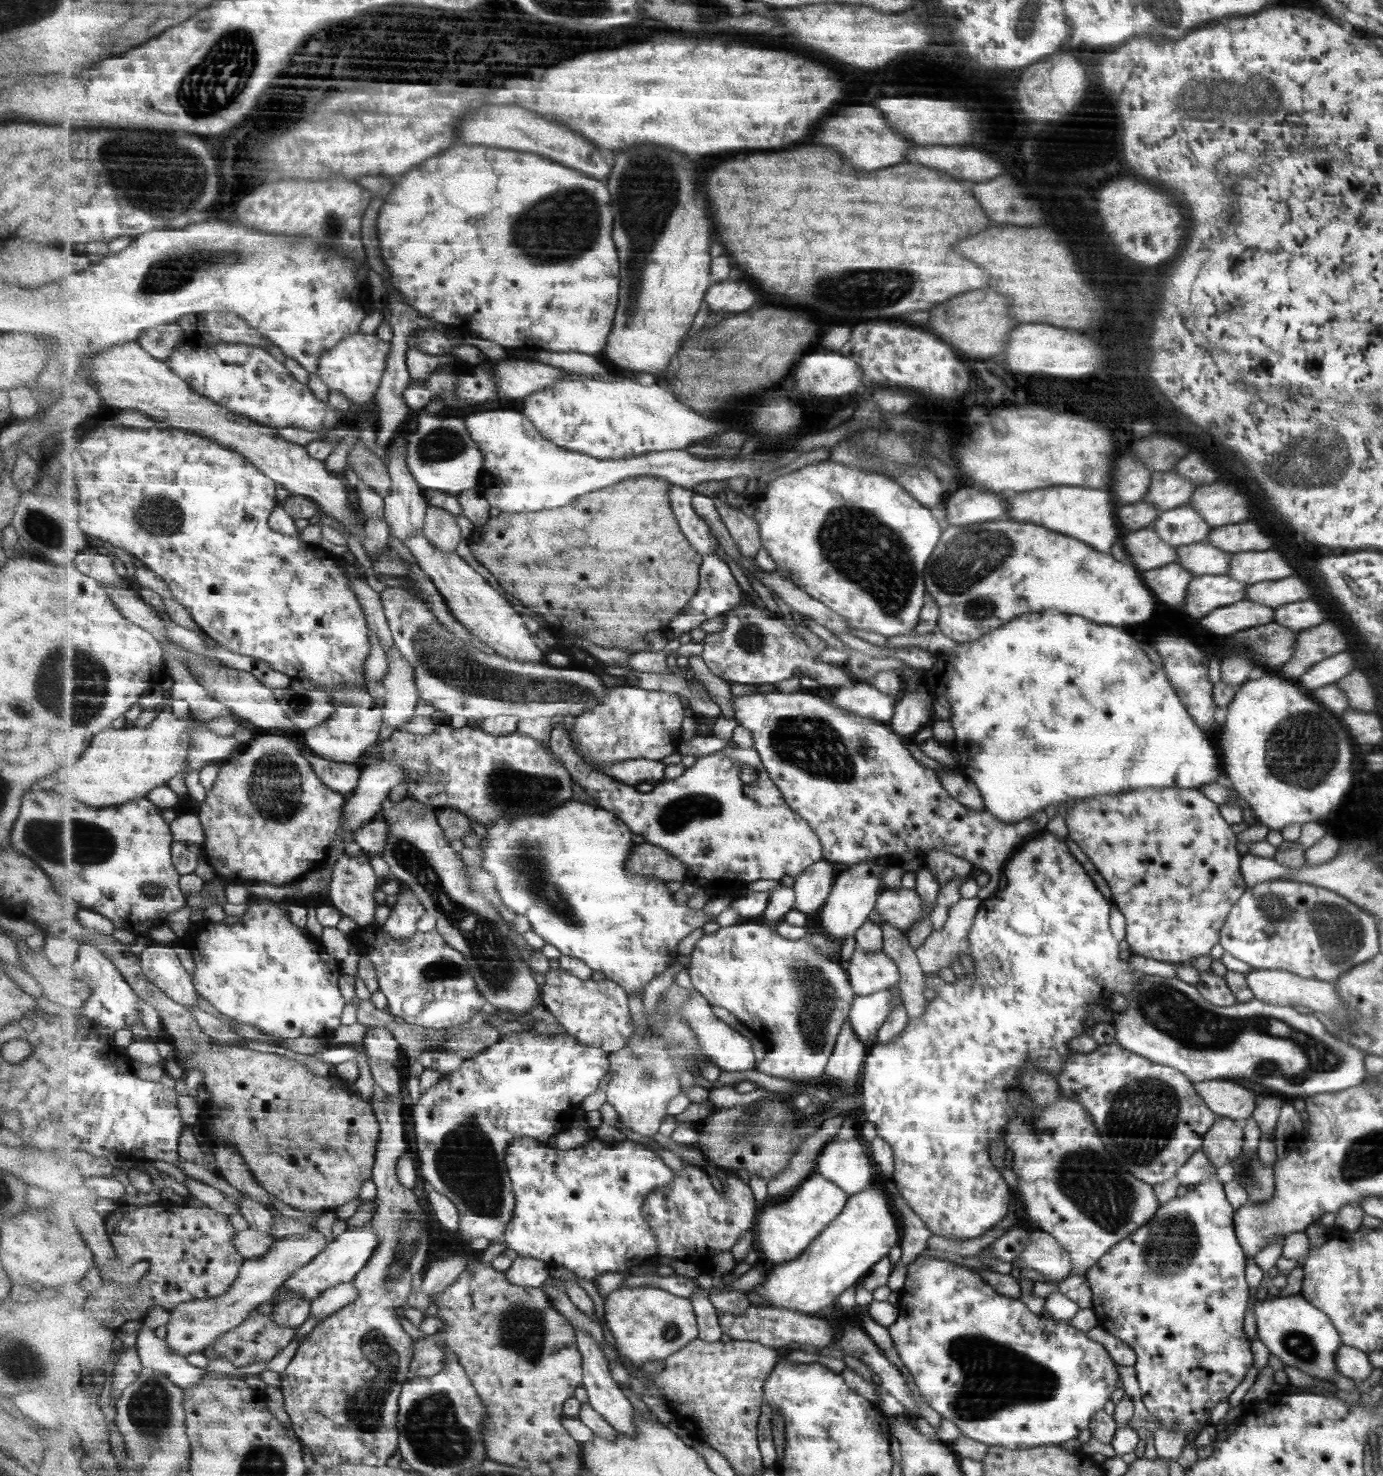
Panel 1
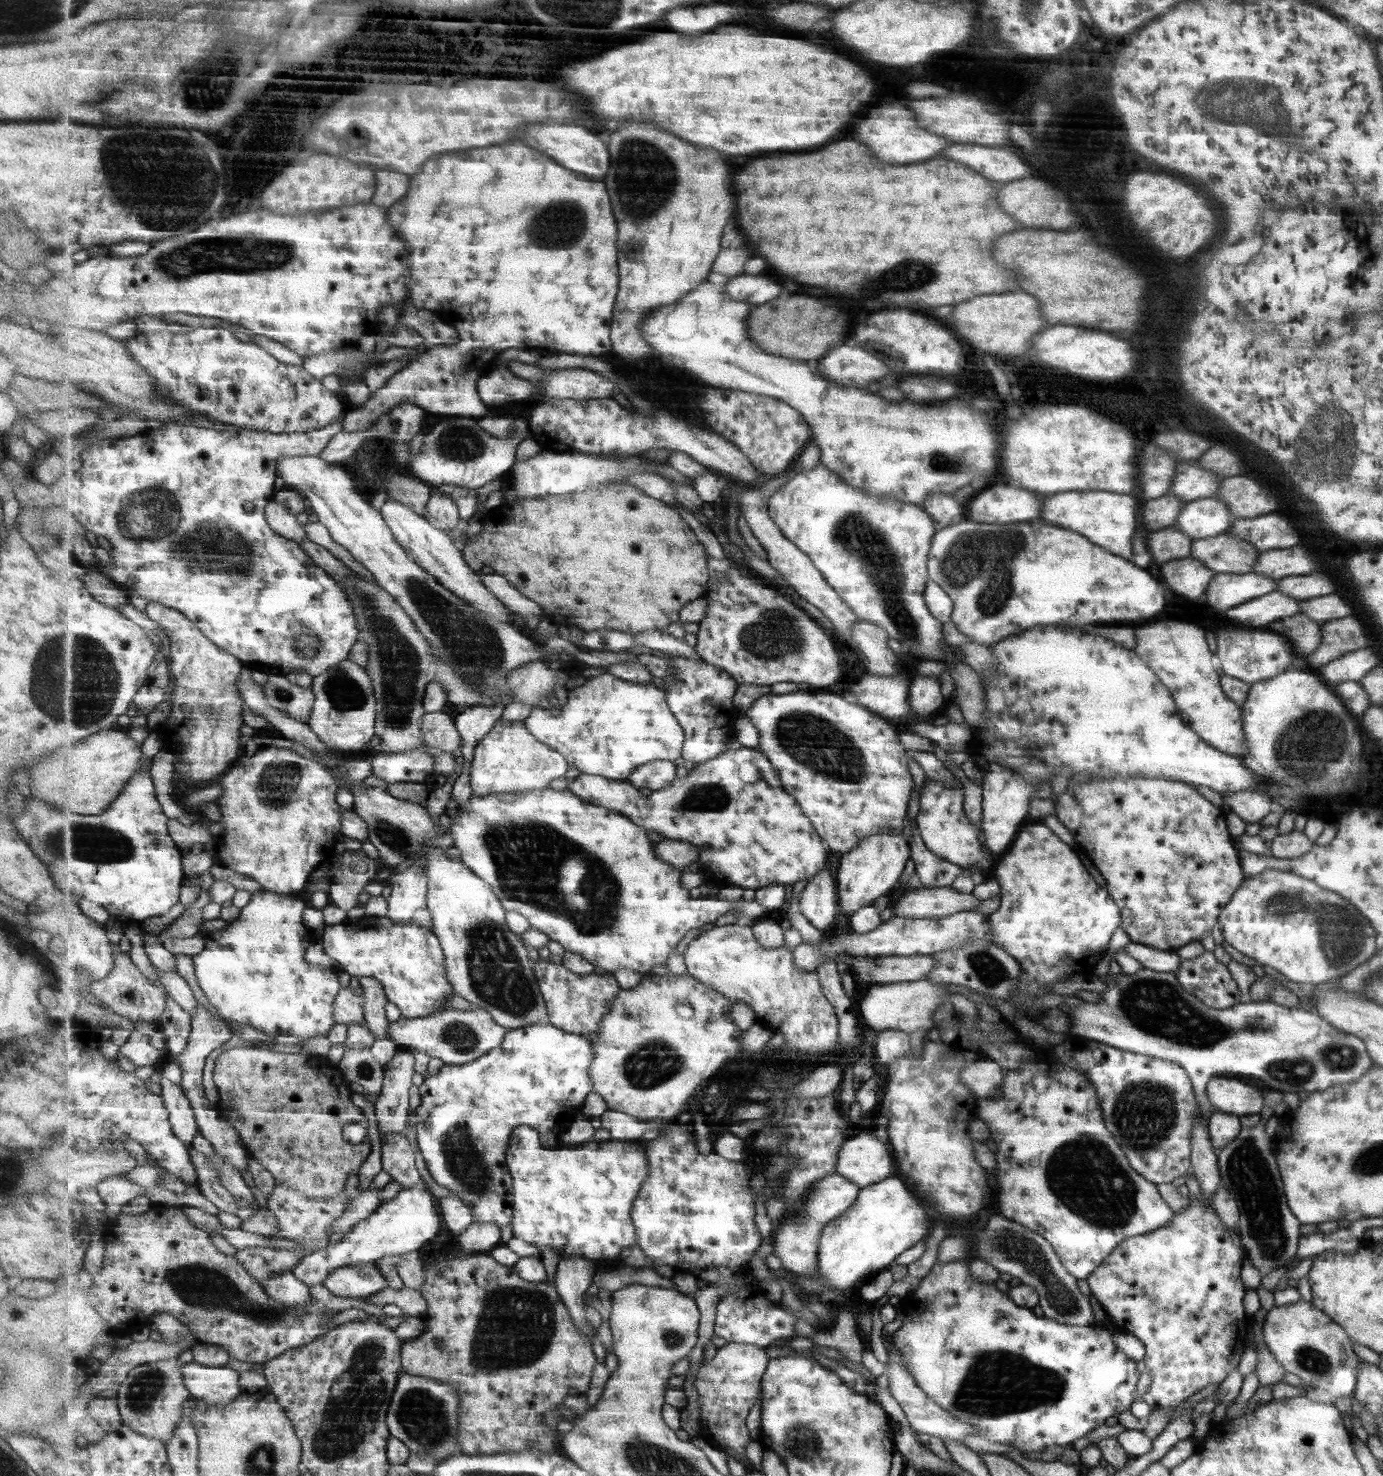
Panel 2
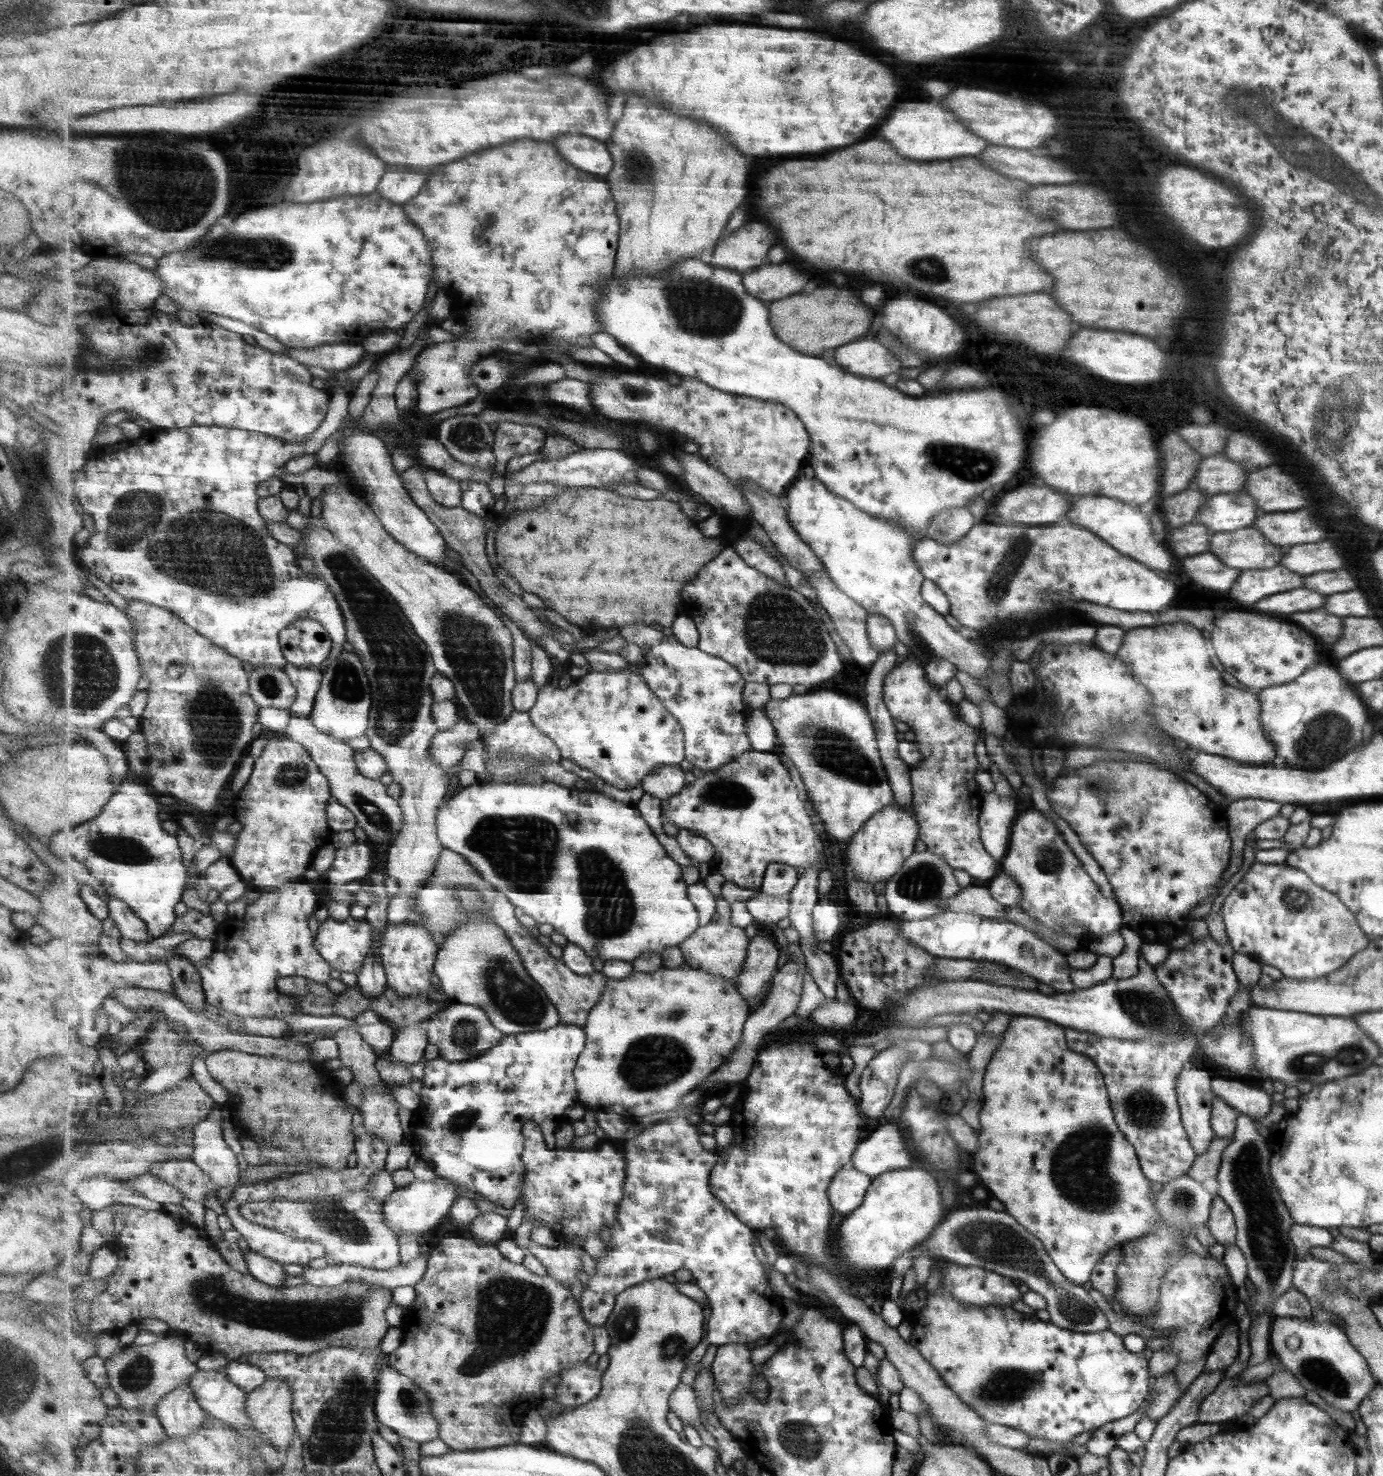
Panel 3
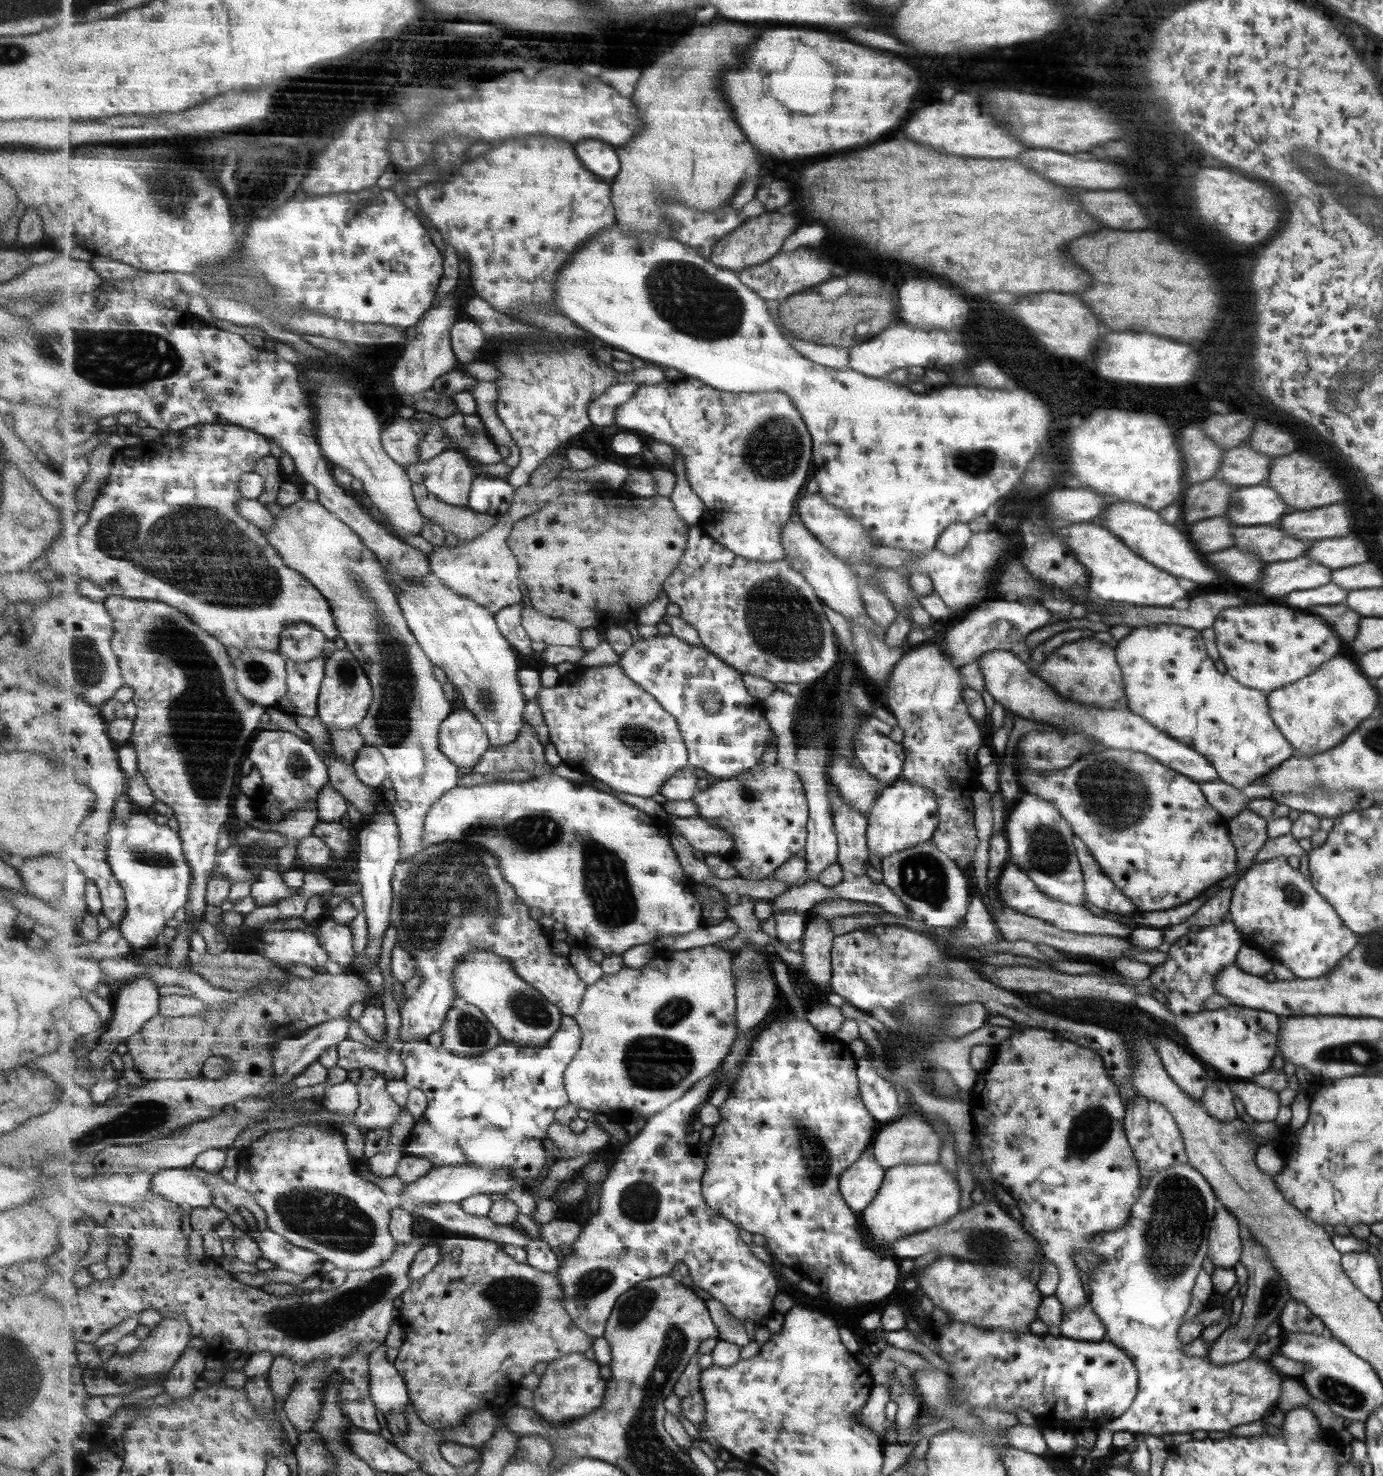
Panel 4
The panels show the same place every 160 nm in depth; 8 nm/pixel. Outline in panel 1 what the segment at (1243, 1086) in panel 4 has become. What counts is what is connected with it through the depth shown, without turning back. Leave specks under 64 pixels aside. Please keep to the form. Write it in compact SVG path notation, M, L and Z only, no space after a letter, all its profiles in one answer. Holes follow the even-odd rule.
M1205 1080L1193 1084L1195 1093L1217 1117L1241 1123L1253 1112L1253 1092L1233 1081Z

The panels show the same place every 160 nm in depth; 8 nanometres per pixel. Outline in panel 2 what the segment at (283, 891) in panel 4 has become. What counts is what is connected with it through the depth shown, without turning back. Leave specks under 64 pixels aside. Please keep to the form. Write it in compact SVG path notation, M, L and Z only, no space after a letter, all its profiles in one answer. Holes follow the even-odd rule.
M269 891L256 892L240 915L228 922L222 930L203 934L204 949L193 955L199 987L223 1018L247 1024L268 1035L291 1034L303 1039L328 1034L336 1023L334 1014L340 993L339 969L310 964L305 960L307 948L318 934L304 925L304 910L308 898L301 893L277 894Z

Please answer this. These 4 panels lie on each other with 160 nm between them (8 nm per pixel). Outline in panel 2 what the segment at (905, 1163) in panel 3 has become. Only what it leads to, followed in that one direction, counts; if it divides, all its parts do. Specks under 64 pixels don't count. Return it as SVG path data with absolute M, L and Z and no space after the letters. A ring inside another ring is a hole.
M871 1130L847 1139L838 1160L837 1173L861 1189L888 1178L893 1170L889 1146L881 1144Z

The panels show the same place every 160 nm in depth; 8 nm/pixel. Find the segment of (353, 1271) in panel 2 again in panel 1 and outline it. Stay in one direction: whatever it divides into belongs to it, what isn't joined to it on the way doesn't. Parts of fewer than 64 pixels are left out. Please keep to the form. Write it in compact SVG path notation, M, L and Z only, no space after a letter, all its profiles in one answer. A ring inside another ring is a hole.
M354 1280L326 1290L318 1299L312 1302L311 1318L323 1321L336 1312L357 1300L358 1292Z

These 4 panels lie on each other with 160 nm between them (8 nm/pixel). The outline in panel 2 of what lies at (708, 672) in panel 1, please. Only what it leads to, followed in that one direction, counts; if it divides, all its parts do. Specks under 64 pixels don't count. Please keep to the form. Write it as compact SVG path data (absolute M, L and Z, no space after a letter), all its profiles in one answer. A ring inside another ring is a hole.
M649 630L639 633L633 638L636 638L637 645L647 646L660 654L667 653L672 656L682 656L697 662L702 660L702 656L697 652L696 647L691 646L685 639L679 640L671 634L667 634L665 630Z

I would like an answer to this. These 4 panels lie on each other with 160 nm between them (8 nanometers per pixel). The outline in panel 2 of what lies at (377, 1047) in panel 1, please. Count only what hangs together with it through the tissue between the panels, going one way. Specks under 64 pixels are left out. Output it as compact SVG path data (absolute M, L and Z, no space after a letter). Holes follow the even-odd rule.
M355 976L366 998L366 1028L375 1034L376 1041L389 1039L389 1019L385 1010L388 998L383 985L370 976Z

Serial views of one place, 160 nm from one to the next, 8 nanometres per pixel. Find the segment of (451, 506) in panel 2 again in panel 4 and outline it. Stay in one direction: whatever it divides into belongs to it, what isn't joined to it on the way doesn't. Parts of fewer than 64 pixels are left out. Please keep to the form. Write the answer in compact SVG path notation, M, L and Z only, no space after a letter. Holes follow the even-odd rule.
M459 449L447 450L427 462L415 462L404 467L411 482L424 484L439 500L468 508L476 476L470 459Z

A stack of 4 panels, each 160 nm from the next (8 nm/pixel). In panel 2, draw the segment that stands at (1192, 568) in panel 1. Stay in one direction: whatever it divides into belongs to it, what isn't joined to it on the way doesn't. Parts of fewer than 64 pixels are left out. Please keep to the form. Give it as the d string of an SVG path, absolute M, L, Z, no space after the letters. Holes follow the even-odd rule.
M1227 532L1211 538L1191 540L1190 557L1213 573L1243 574L1251 572L1259 553L1255 546Z

